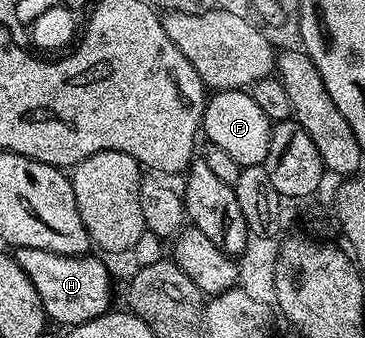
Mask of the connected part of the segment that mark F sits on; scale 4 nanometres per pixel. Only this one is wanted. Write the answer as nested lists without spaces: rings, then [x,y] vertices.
[[[219,89],[211,92],[206,98],[206,106],[202,112],[202,123],[200,126],[201,136],[206,136],[205,140],[209,144],[221,147],[231,159],[236,159],[238,165],[245,167],[248,165],[261,165],[265,162],[268,155],[271,128],[272,123],[268,119],[268,115],[264,115],[260,103],[256,103],[253,92],[245,89]]]

